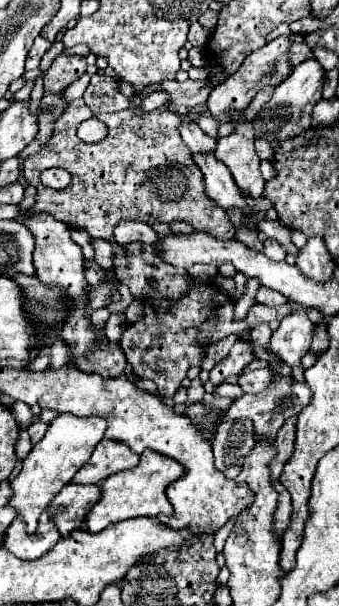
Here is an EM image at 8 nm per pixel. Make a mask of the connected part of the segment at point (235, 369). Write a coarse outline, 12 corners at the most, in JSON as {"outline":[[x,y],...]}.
{"outline":[[237,340],[227,358],[209,372],[217,386],[253,360],[253,350]]}

